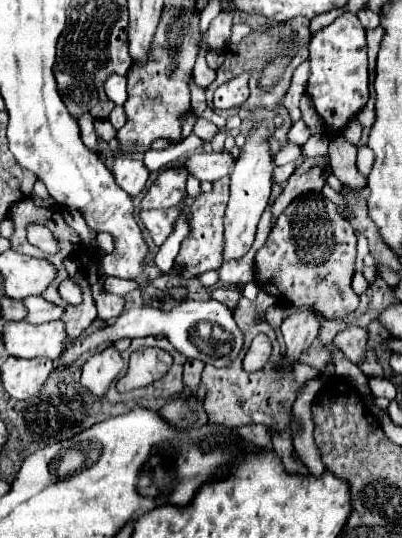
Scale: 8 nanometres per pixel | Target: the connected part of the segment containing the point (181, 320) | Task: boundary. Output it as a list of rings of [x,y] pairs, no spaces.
[[[209,299],[209,301],[183,301],[183,303],[179,303],[173,311],[159,311],[159,309],[149,309],[149,307],[129,309],[129,311],[125,311],[123,315],[119,315],[115,323],[111,323],[111,325],[107,325],[107,327],[103,327],[103,329],[99,329],[99,331],[95,331],[95,333],[91,333],[91,335],[87,335],[87,337],[79,337],[77,341],[69,343],[69,345],[65,347],[65,351],[63,351],[63,355],[57,359],[57,365],[59,365],[59,371],[61,371],[61,369],[73,365],[73,361],[77,361],[77,359],[79,359],[83,353],[87,353],[89,349],[97,349],[97,347],[101,347],[101,345],[105,345],[105,343],[115,343],[115,341],[121,339],[121,337],[131,337],[131,339],[133,339],[133,337],[147,337],[147,335],[159,335],[159,333],[163,333],[163,335],[171,341],[171,345],[173,345],[177,351],[181,351],[185,357],[203,359],[203,361],[211,363],[211,355],[205,355],[203,351],[199,351],[199,347],[197,347],[197,345],[191,341],[191,337],[189,337],[189,333],[193,333],[195,327],[197,327],[201,321],[215,323],[215,325],[219,325],[221,329],[225,329],[227,333],[233,335],[231,359],[235,359],[237,353],[241,351],[243,335],[241,335],[237,323],[235,323],[235,319],[233,319],[233,311],[231,311],[227,305]]]

